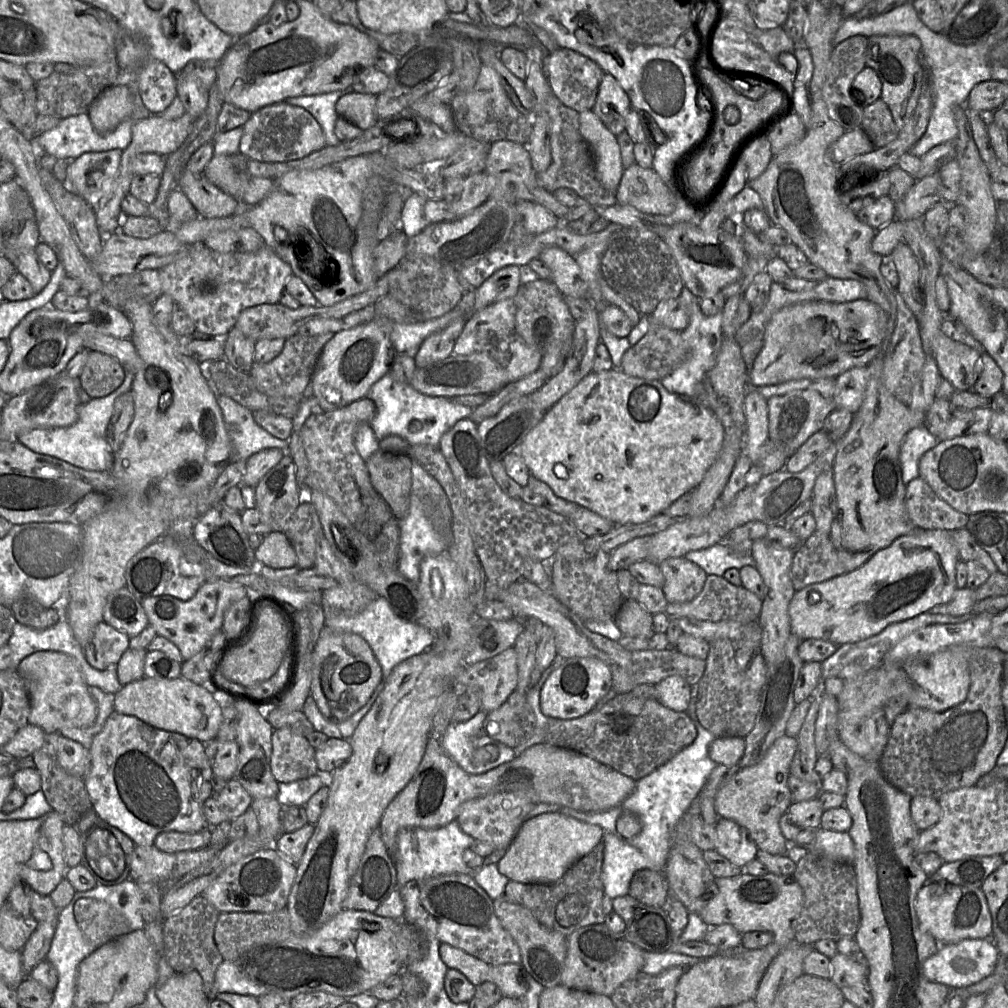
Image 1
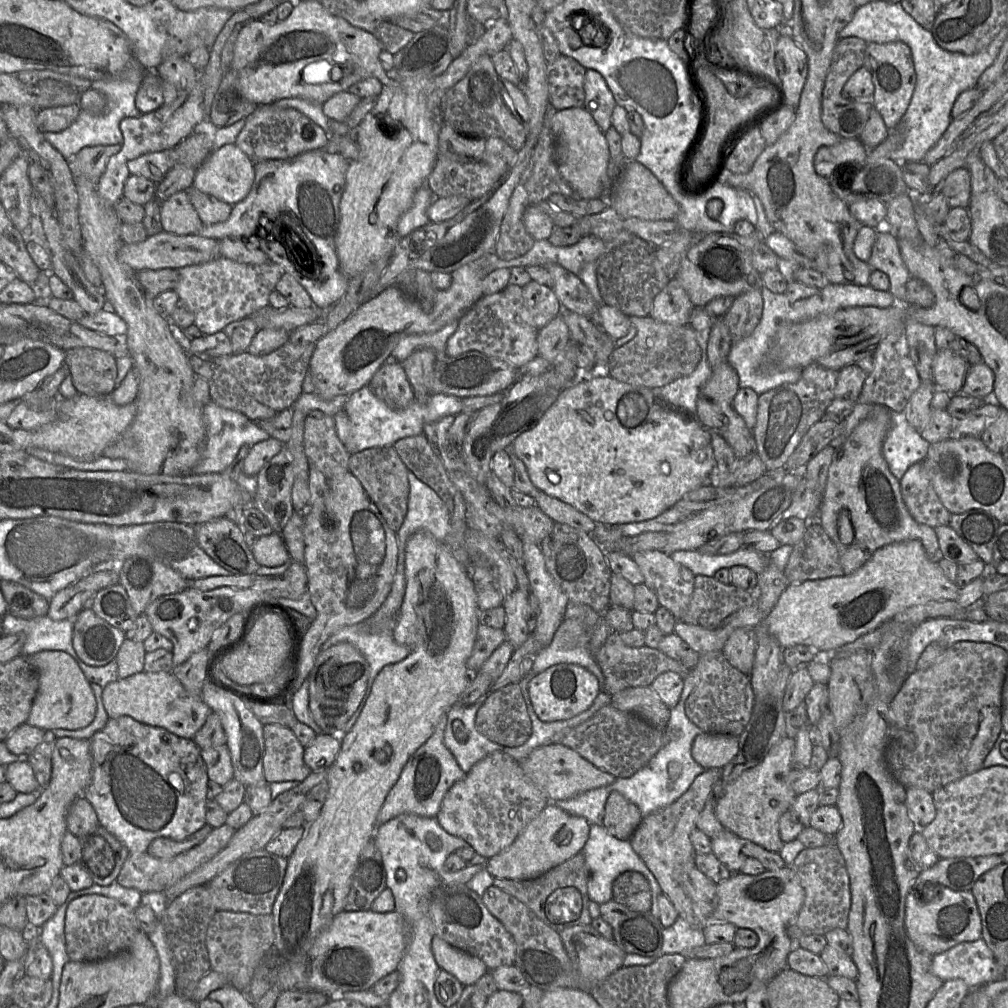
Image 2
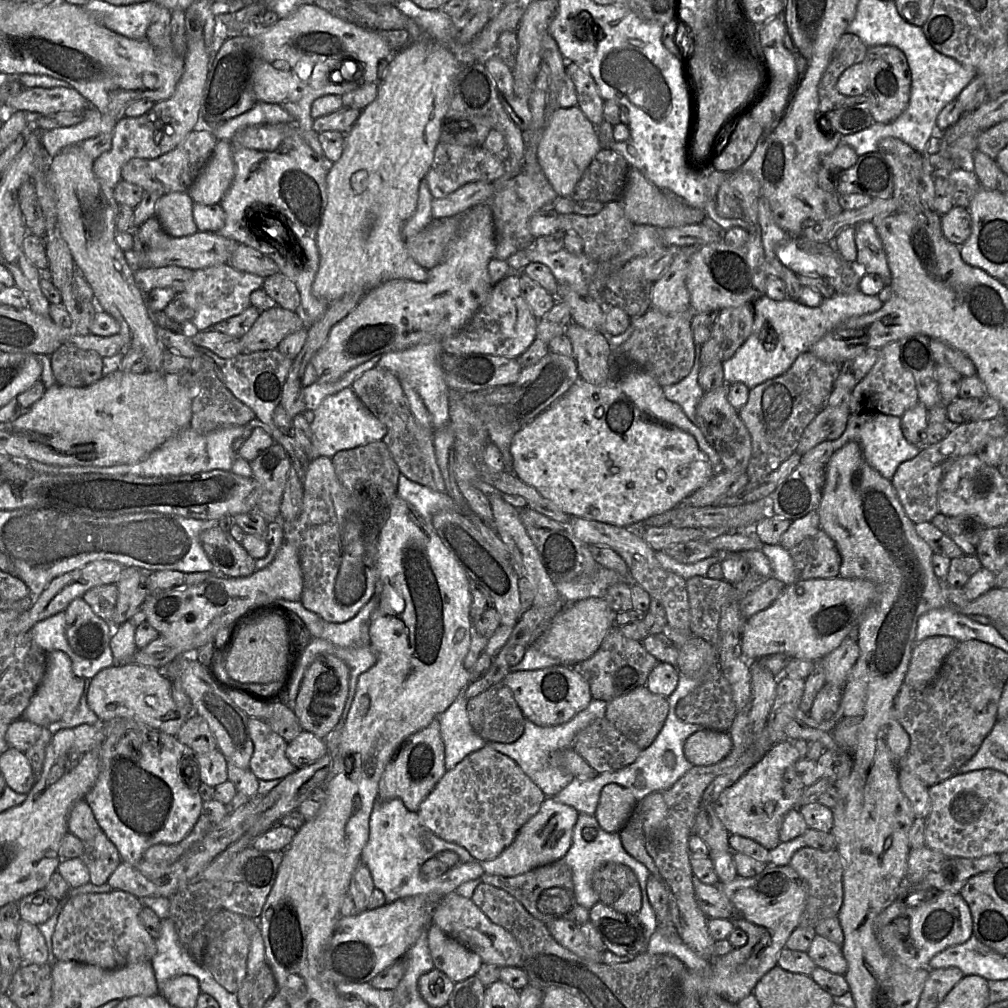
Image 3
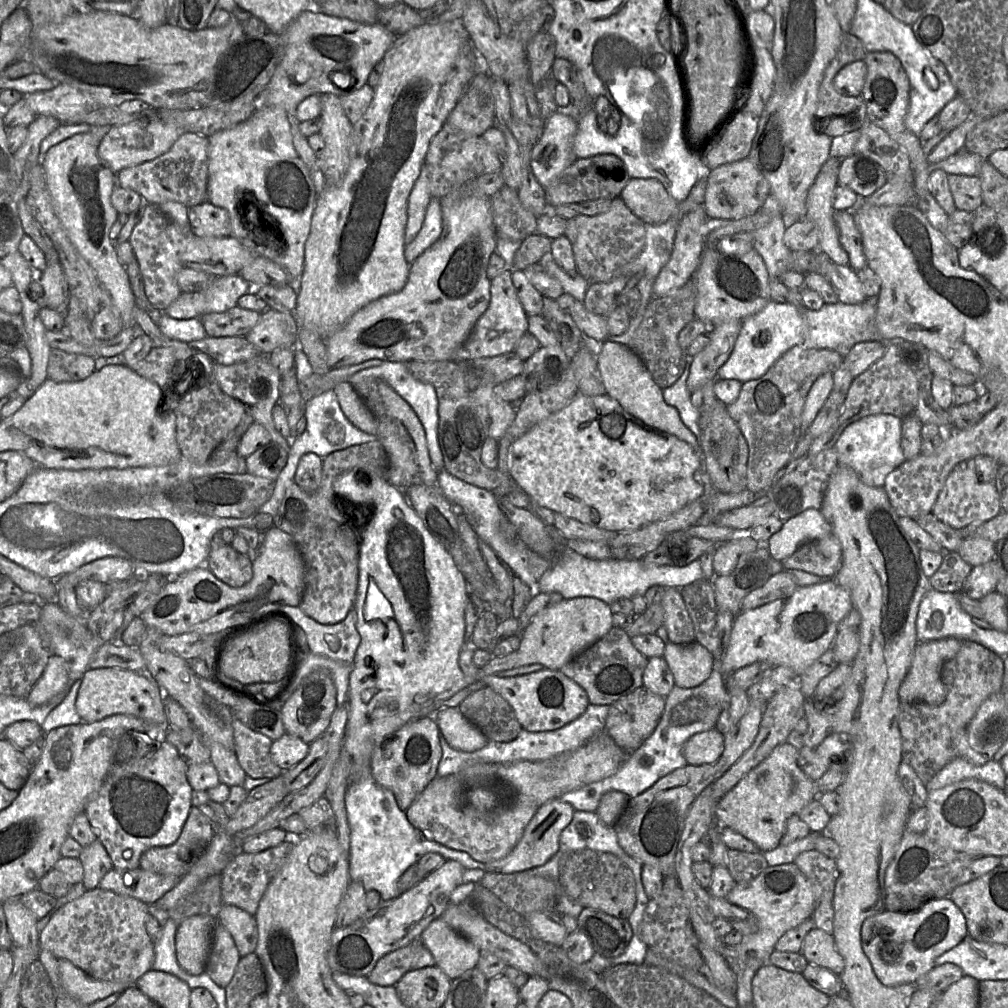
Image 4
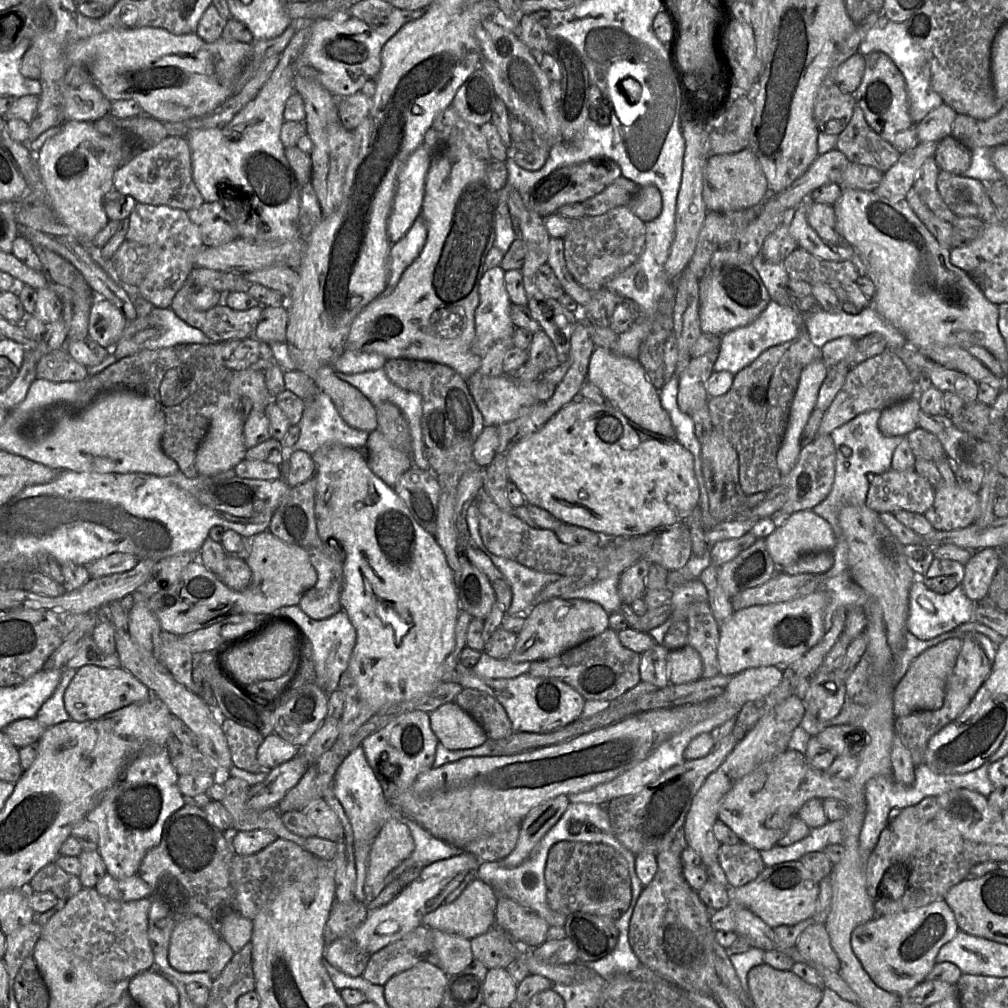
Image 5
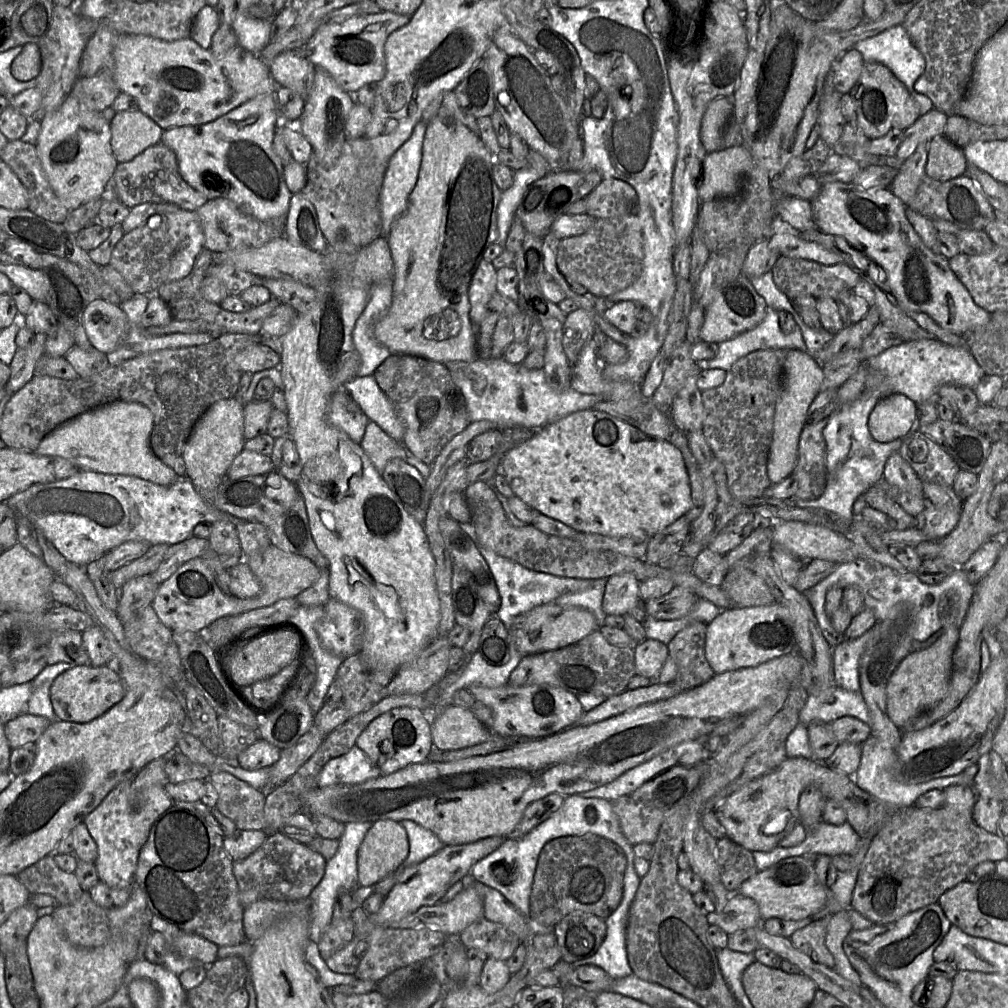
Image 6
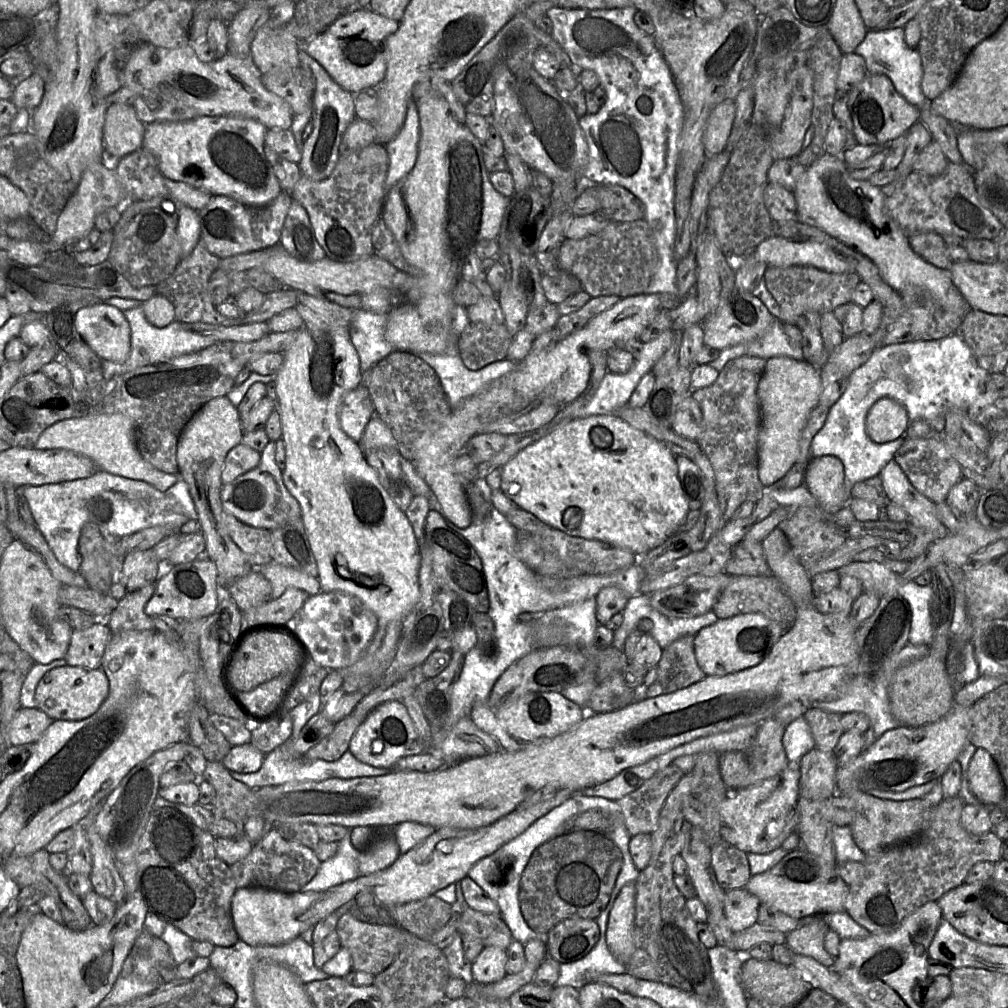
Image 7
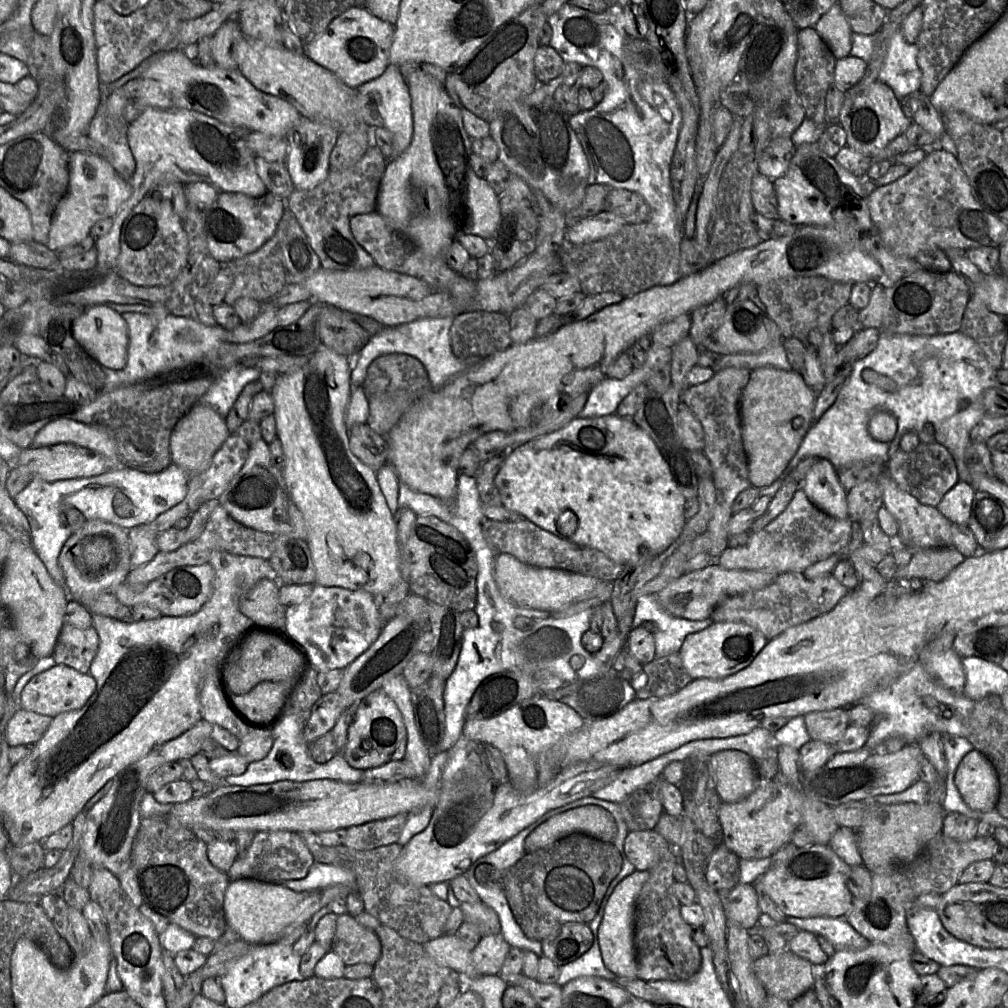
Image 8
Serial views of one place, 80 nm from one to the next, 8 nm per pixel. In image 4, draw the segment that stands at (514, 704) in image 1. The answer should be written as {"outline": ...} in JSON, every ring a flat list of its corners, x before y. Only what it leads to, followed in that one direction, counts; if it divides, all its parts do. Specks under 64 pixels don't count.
{"outline":[[490,687,471,693,458,709,488,740,512,741,522,730,512,707]]}

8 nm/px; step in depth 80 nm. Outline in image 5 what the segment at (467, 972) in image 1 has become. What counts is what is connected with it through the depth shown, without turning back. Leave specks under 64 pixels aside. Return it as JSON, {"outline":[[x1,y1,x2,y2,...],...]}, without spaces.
{"outline":[[432,929,432,939,433,953,439,957,440,968,448,976,462,972,474,960,470,939,437,929]]}

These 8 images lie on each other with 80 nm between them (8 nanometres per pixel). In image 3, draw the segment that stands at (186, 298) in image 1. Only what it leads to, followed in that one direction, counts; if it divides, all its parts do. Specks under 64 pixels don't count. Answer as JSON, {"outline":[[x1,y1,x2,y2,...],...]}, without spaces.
{"outline":[[224,263,194,270,184,292,178,294,186,296,194,309,191,321,199,332,204,332,223,320,241,314,250,307,251,293,261,289,264,281,265,278,261,276,239,271,230,263]]}

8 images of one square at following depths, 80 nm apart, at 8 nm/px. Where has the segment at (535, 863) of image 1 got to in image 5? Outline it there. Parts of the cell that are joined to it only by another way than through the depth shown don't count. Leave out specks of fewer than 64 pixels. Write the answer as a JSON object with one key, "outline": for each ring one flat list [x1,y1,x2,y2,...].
{"outline":[[558,795,532,809,519,824,520,833,515,849,501,863,506,867,516,867,528,859,569,804,567,795]]}

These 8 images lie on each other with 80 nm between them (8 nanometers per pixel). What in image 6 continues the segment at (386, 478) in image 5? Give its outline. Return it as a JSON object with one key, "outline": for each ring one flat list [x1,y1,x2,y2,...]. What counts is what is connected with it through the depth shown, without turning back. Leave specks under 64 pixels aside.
{"outline":[[369,421,367,424,360,446,379,473,391,459,405,460,407,458,405,447,390,437,375,422]]}

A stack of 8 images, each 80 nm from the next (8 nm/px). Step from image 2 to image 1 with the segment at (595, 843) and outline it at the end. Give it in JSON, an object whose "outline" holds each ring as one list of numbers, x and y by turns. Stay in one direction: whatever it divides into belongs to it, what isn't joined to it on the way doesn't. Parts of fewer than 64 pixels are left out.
{"outline":[[605,832,601,843,604,846,601,878,605,897,611,900,628,894,631,879,637,871,661,871,647,856,617,834]]}

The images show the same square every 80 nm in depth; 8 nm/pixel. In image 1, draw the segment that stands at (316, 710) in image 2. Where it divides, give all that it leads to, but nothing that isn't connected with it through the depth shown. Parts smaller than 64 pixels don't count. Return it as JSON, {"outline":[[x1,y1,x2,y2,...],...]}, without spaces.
{"outline":[[324,625,313,652,310,696,321,714,341,723,363,707,383,680,381,666,371,647,358,634,333,631]]}

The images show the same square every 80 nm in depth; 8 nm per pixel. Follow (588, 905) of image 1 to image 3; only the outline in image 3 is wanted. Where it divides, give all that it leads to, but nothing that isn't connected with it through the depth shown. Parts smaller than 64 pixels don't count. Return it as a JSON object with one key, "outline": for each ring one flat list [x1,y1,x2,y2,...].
{"outline":[[563,860,513,877,492,875,484,872,480,878,462,883,455,892,463,897,471,898,475,888,481,882,506,891,519,901,532,916,544,923,557,919,573,921,575,913,580,907,575,896,572,870]]}

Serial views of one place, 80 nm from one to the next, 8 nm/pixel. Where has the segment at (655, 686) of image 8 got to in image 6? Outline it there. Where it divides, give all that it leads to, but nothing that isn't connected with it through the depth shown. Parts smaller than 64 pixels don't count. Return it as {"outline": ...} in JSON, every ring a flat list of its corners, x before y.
{"outline":[[693,622,667,644,668,655,677,665,677,674,670,685,688,690,707,682,715,675,705,657,707,625]]}

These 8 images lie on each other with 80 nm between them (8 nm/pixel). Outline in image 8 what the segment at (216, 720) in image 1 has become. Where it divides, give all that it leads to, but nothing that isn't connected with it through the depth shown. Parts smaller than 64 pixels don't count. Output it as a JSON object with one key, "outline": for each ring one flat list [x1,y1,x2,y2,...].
{"outline":[[55,665,35,675,22,690,19,708,55,717,63,712,78,710,96,690,96,680,89,673,81,673,65,665]]}

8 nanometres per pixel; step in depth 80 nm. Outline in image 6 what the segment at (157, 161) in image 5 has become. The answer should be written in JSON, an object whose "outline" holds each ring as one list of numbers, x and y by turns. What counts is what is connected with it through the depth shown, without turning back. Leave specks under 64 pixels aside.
{"outline":[[162,143,146,148,130,161,118,163,112,178,112,187,117,198,130,208,147,202,164,202,196,211,208,201,205,195,183,179,176,154]]}

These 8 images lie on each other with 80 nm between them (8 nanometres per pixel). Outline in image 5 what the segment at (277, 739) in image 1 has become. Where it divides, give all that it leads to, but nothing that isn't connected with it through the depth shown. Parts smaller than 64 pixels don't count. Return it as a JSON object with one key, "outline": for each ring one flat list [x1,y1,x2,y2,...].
{"outline":[[225,719,221,728,227,738,233,766,252,773,265,770,257,759,258,749,265,739,263,735,230,719]]}

